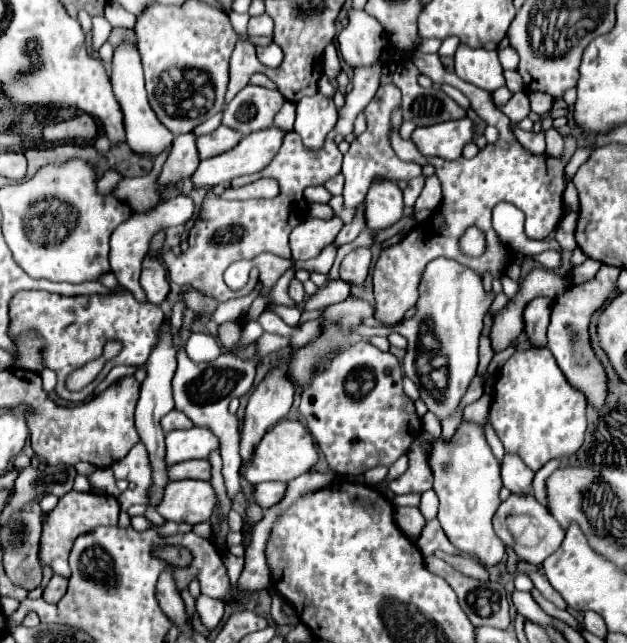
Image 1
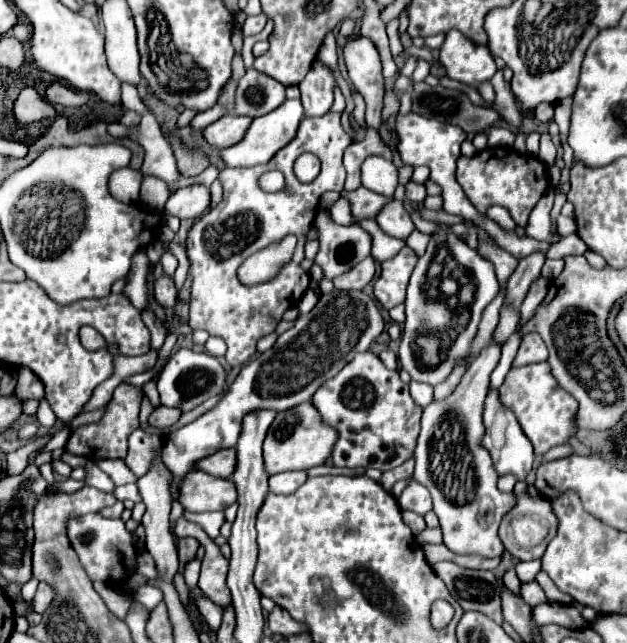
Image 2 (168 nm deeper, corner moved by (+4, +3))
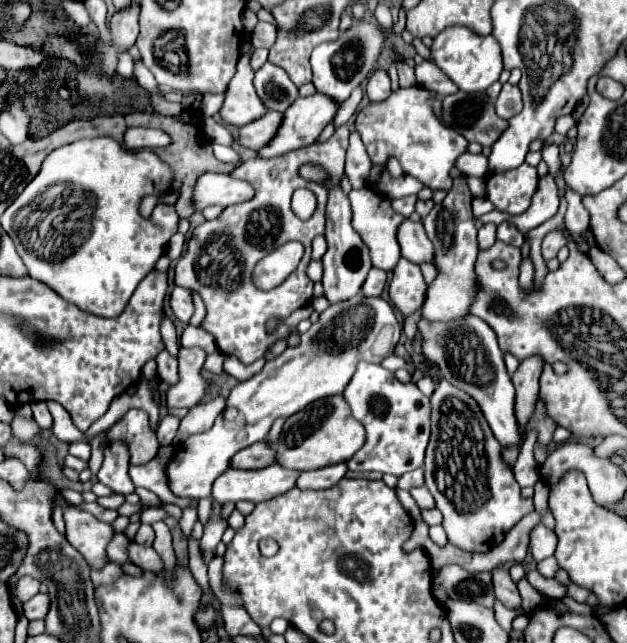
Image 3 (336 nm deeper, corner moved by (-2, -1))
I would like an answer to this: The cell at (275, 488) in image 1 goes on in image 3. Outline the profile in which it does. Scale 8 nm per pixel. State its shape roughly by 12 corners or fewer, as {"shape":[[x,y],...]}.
{"shape":[[346,463],[304,471],[300,489],[334,487],[348,471]]}

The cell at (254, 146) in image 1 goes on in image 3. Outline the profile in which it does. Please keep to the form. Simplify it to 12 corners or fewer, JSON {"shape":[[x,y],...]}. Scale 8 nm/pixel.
{"shape":[[328,95],[298,97],[276,137],[260,149],[270,159],[312,145],[336,117]]}

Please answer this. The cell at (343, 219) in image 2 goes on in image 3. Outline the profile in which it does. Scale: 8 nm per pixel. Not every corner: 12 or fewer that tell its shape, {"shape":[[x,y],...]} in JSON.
{"shape":[[372,187],[352,189],[352,227],[372,265],[392,271],[406,217]]}

